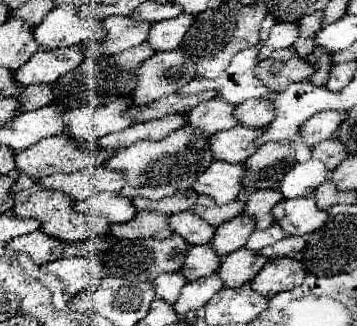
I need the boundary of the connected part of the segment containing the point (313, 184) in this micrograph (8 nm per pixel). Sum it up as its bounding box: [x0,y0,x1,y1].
[279,160,329,198]

